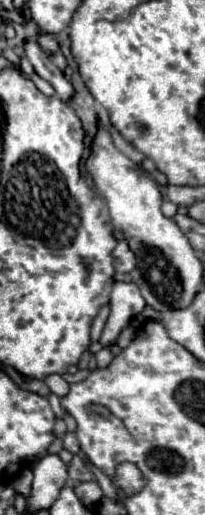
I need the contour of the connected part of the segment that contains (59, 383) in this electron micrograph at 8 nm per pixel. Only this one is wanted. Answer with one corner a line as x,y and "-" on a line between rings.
49,375
45,383
51,389
51,393
55,393
57,397
65,397
69,393
69,383
61,375

